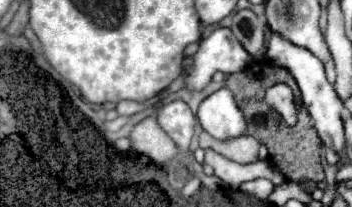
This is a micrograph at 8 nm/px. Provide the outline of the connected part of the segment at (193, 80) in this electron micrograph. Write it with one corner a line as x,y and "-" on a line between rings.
217,28
207,38
201,40
197,54
193,56
193,66
185,76
189,90
201,90
209,84
215,72
233,74
241,72
251,64
247,50
233,38
229,28

